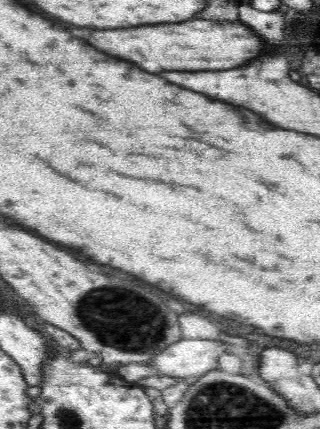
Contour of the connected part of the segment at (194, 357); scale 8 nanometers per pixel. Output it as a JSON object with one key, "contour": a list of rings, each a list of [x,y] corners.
{"contour":[[[182,339],[178,340],[178,342],[174,342],[166,348],[166,350],[162,350],[162,352],[158,352],[152,360],[150,360],[150,364],[155,366],[158,371],[160,371],[163,375],[176,377],[176,378],[193,378],[193,377],[201,377],[206,374],[212,373],[212,370],[219,370],[218,368],[218,356],[220,355],[220,351],[224,352],[224,349],[219,350],[219,344],[221,342],[215,340],[203,340],[203,339]]]}

